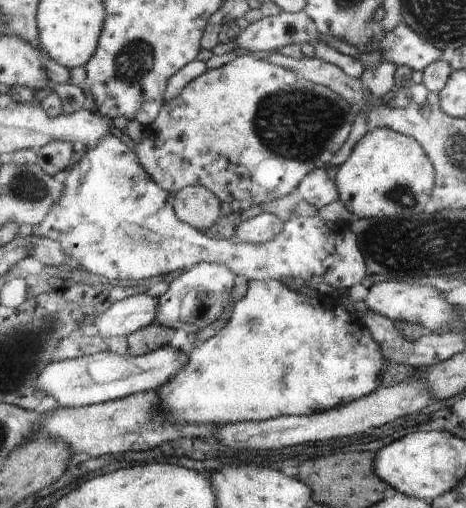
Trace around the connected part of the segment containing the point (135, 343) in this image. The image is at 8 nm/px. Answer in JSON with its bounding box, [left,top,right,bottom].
[126,321,174,356]

